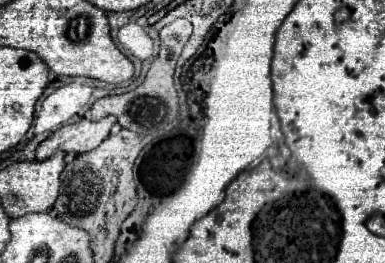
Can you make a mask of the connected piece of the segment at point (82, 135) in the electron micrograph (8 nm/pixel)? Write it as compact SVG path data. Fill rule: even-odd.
M106 116L98 122L80 118L74 124L66 124L38 146L36 160L42 162L58 150L62 150L66 154L70 154L70 152L72 154L90 152L96 146L100 146L100 142L110 134L110 128L114 124L116 124L116 116Z

